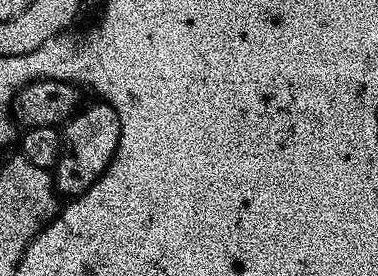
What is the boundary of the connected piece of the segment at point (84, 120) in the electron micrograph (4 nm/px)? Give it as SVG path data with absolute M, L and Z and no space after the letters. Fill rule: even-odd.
M95 101L89 106L81 105L60 130L60 155L54 167L54 189L57 195L68 194L69 199L81 197L103 176L118 148L118 112L114 112L109 102Z

